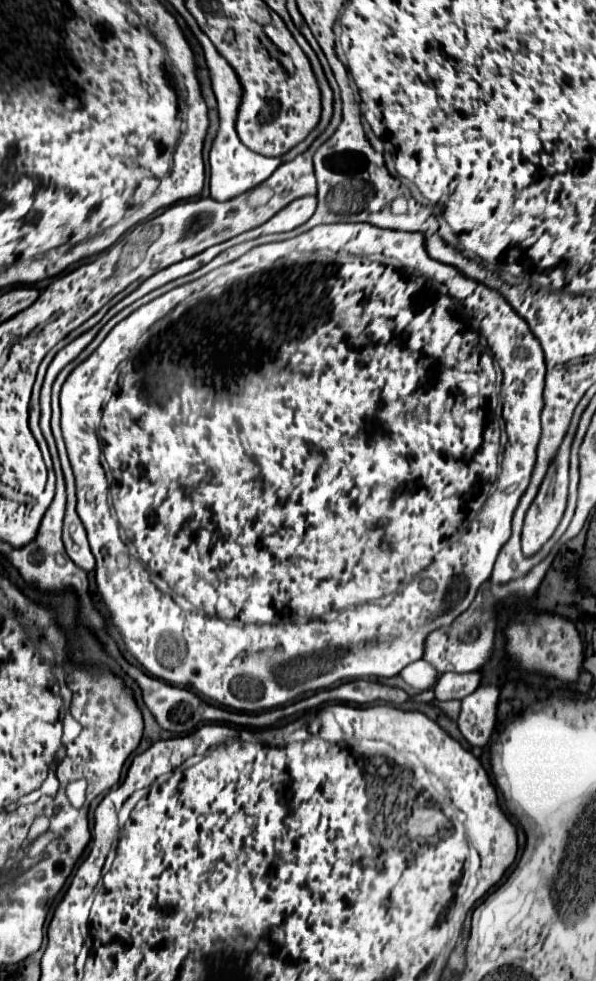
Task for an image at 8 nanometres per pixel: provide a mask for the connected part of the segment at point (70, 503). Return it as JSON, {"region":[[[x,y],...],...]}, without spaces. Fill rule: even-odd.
{"region":[[[59,384],[53,386],[53,418],[51,418],[51,426],[53,426],[53,434],[55,434],[55,442],[59,448],[59,458],[63,464],[63,474],[65,474],[65,482],[67,482],[67,512],[65,512],[65,524],[63,524],[63,542],[67,548],[69,558],[81,566],[83,570],[93,570],[95,568],[95,558],[89,550],[89,542],[85,536],[85,528],[75,512],[75,478],[71,472],[71,464],[67,458],[67,450],[63,444],[63,436],[59,430]]]}

